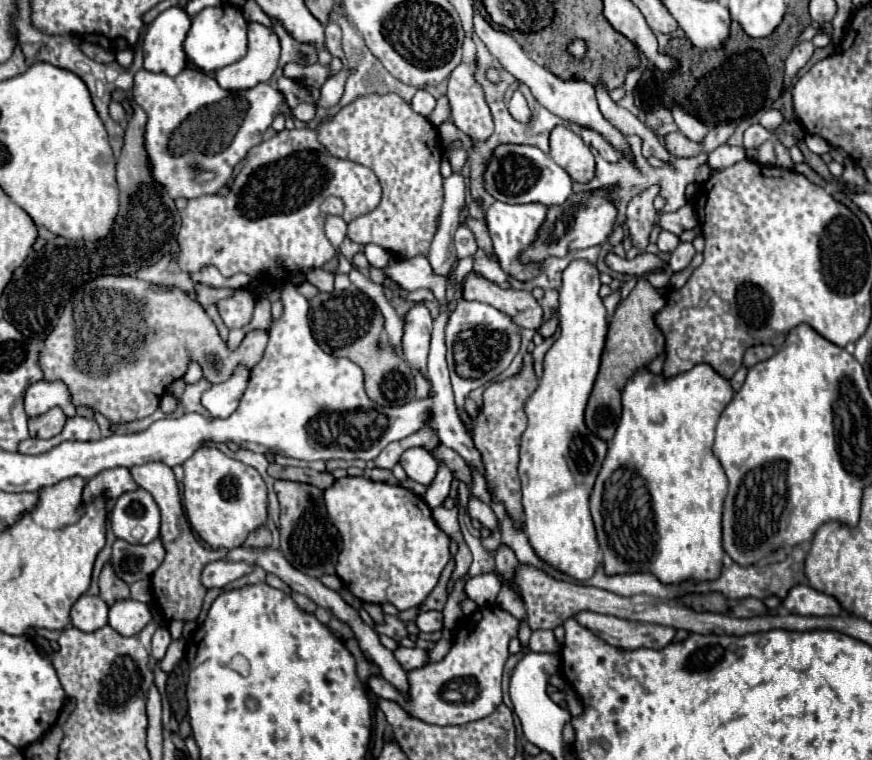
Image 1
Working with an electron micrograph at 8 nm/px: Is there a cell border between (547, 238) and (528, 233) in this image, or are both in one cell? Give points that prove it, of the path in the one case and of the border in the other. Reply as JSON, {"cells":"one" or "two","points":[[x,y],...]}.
{"cells":"two","points":[[542,263],[535,261],[524,263],[521,260],[521,256],[538,239],[538,231],[546,220],[549,208]]}

